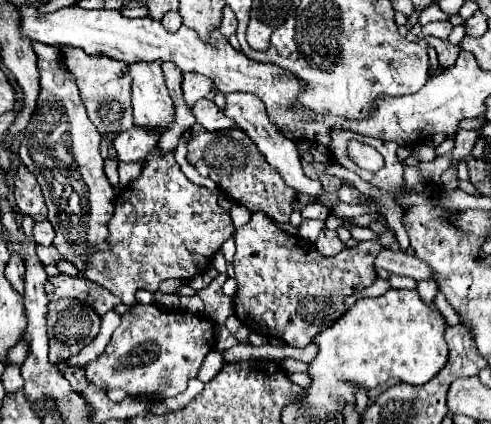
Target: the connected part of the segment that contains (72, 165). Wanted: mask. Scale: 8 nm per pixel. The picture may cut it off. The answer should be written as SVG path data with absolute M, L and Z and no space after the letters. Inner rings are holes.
M36 44L40 70L40 96L34 116L26 126L20 142L20 160L36 176L48 206L48 220L54 224L54 246L62 258L72 262L80 274L86 270L86 260L92 250L110 250L108 220L114 214L114 188L104 174L104 158L100 156L100 134L88 120L74 78L62 68L62 58L56 46Z

